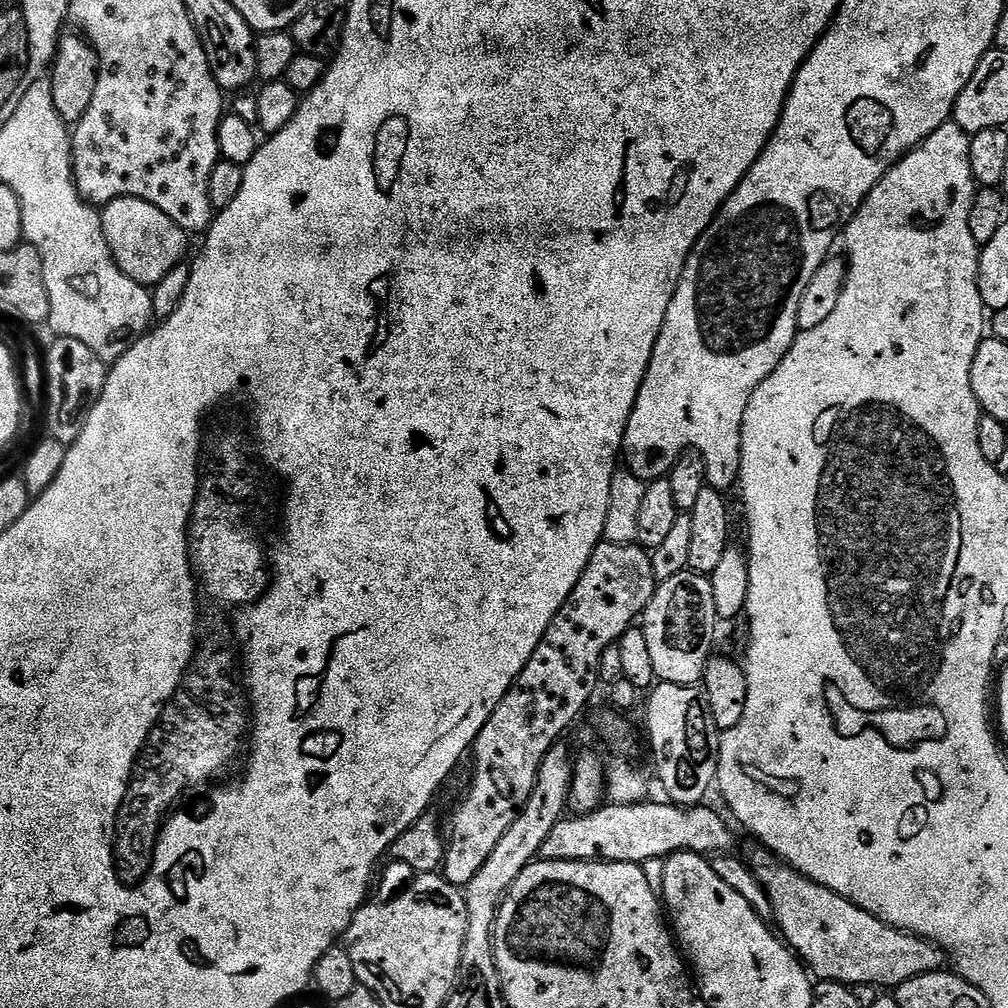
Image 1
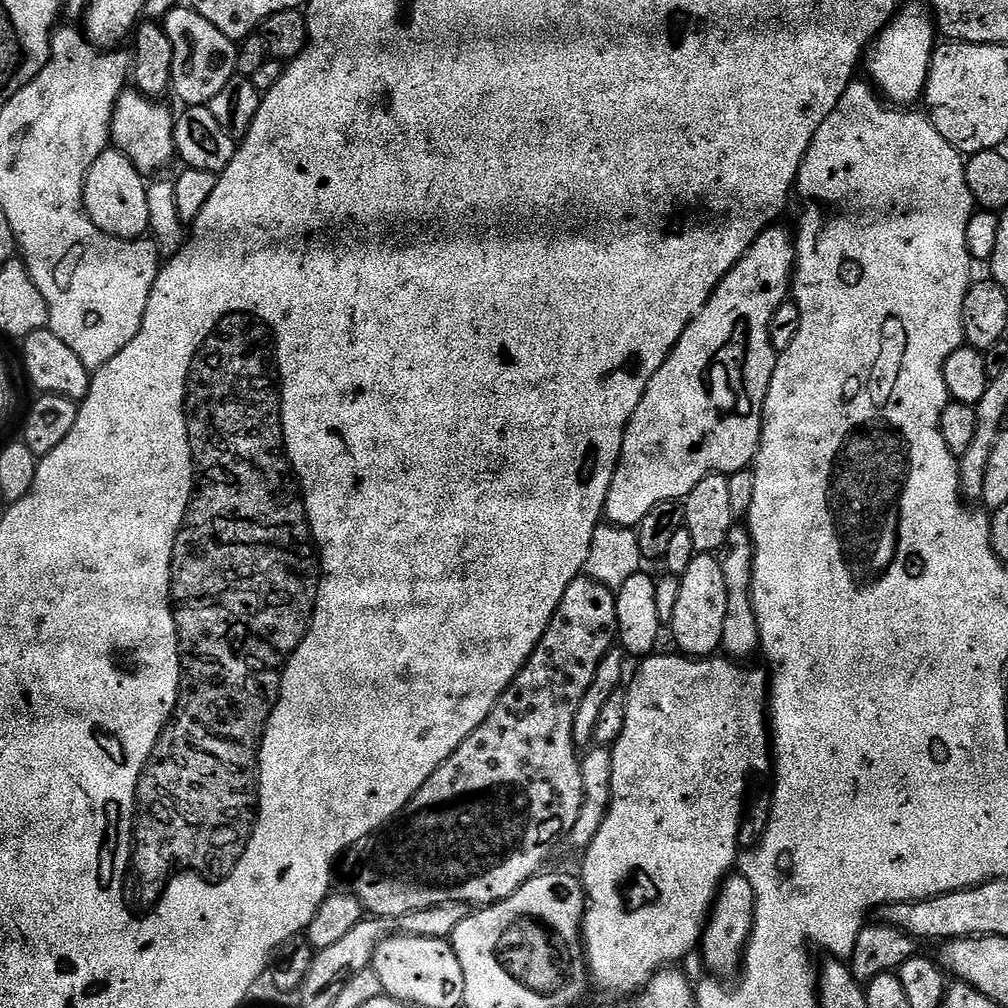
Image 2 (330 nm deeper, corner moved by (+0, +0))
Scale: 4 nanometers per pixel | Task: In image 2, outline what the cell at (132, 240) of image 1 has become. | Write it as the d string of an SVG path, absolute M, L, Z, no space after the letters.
M105 150L90 166L84 179L84 211L106 234L123 240L134 240L148 232L150 206L146 206L148 184L145 177L126 158L126 154Z

